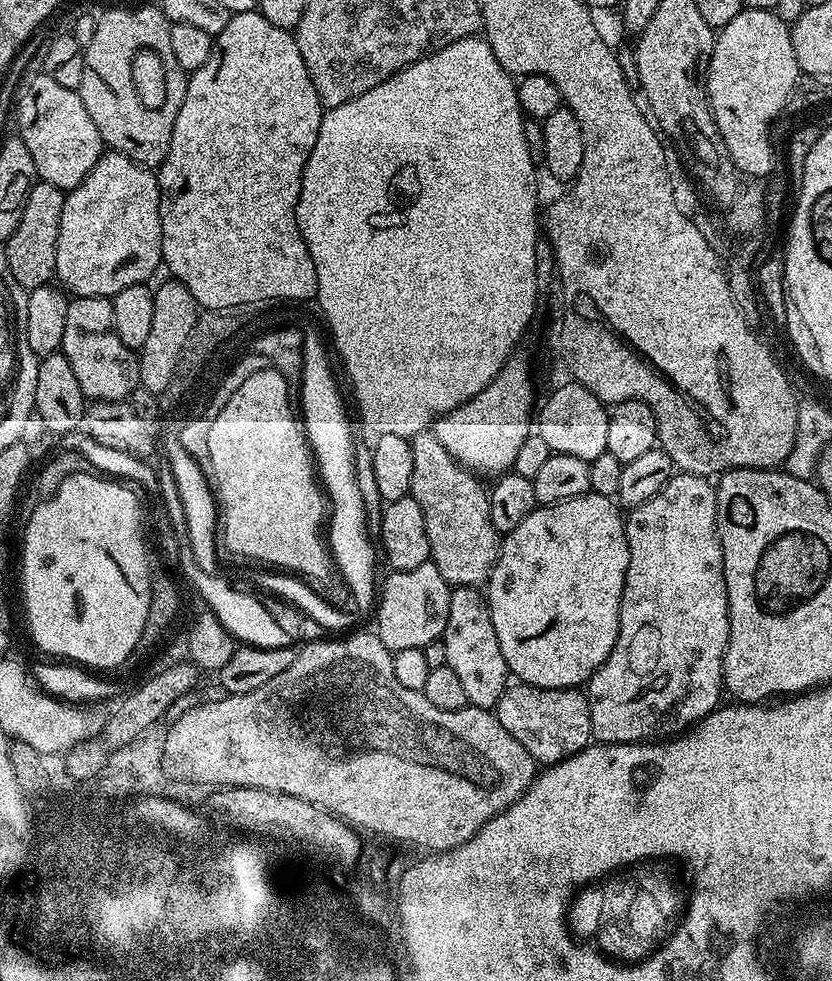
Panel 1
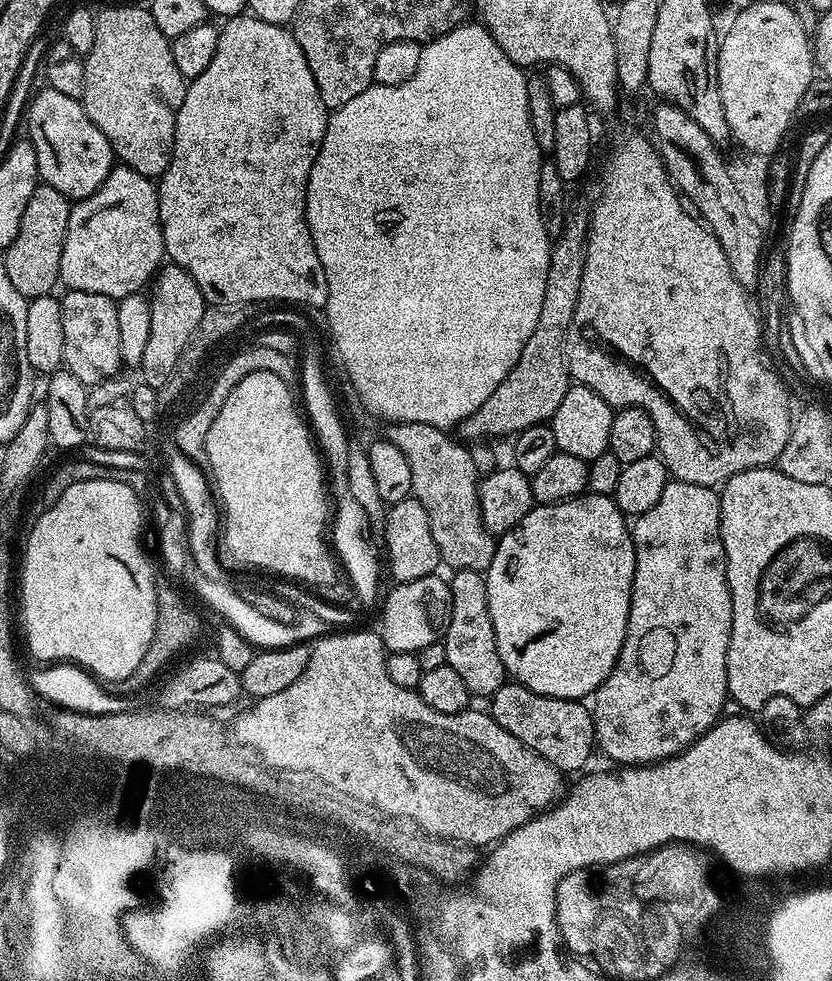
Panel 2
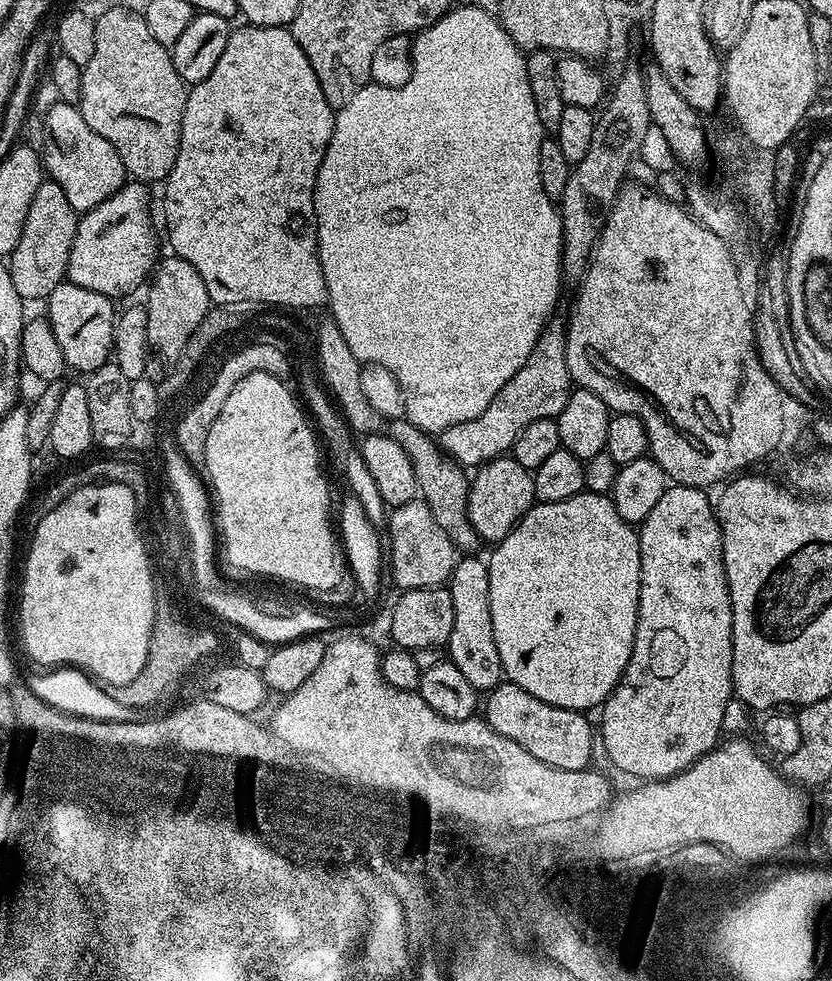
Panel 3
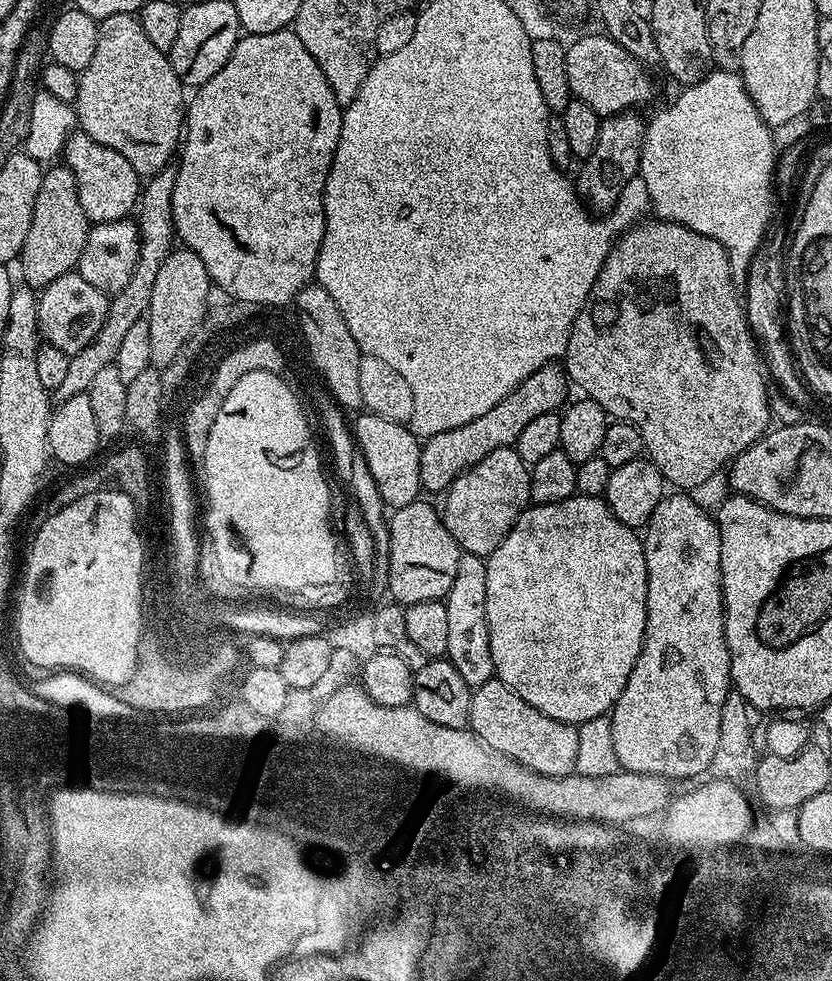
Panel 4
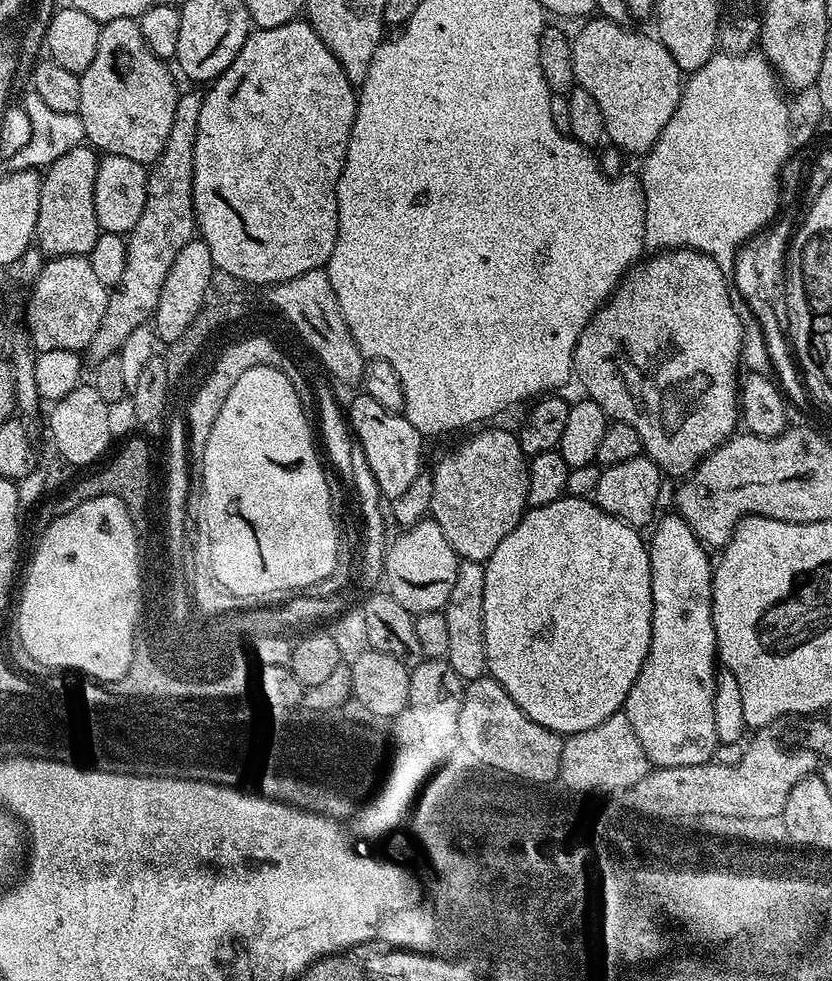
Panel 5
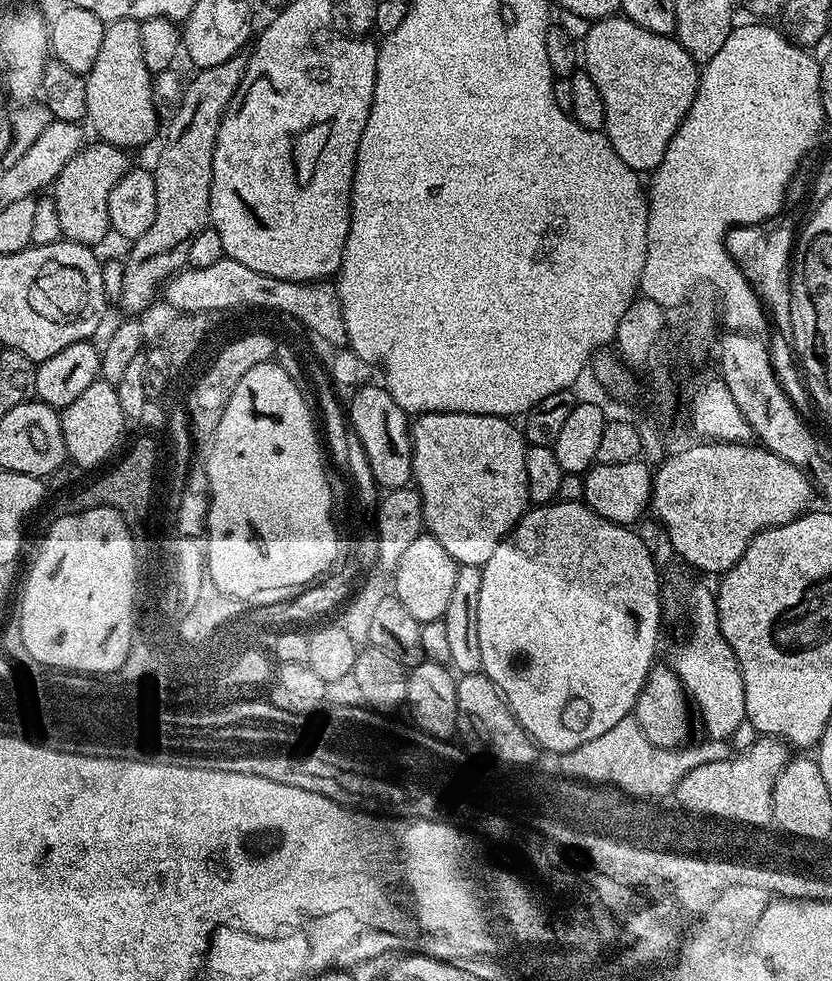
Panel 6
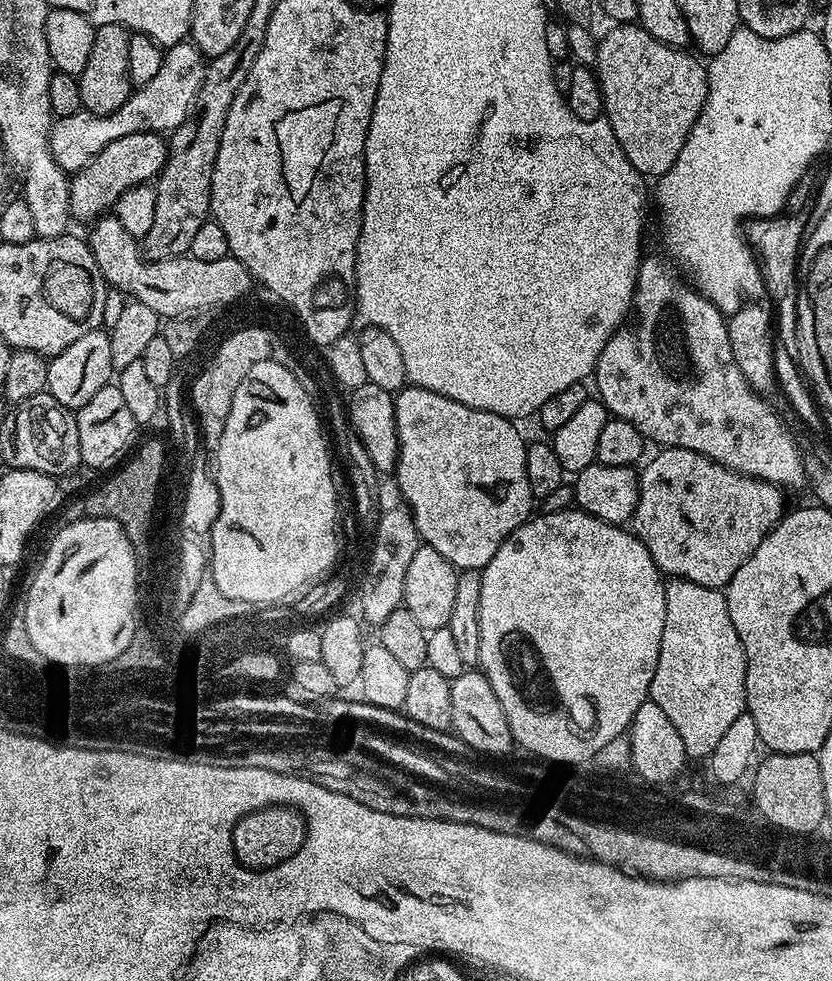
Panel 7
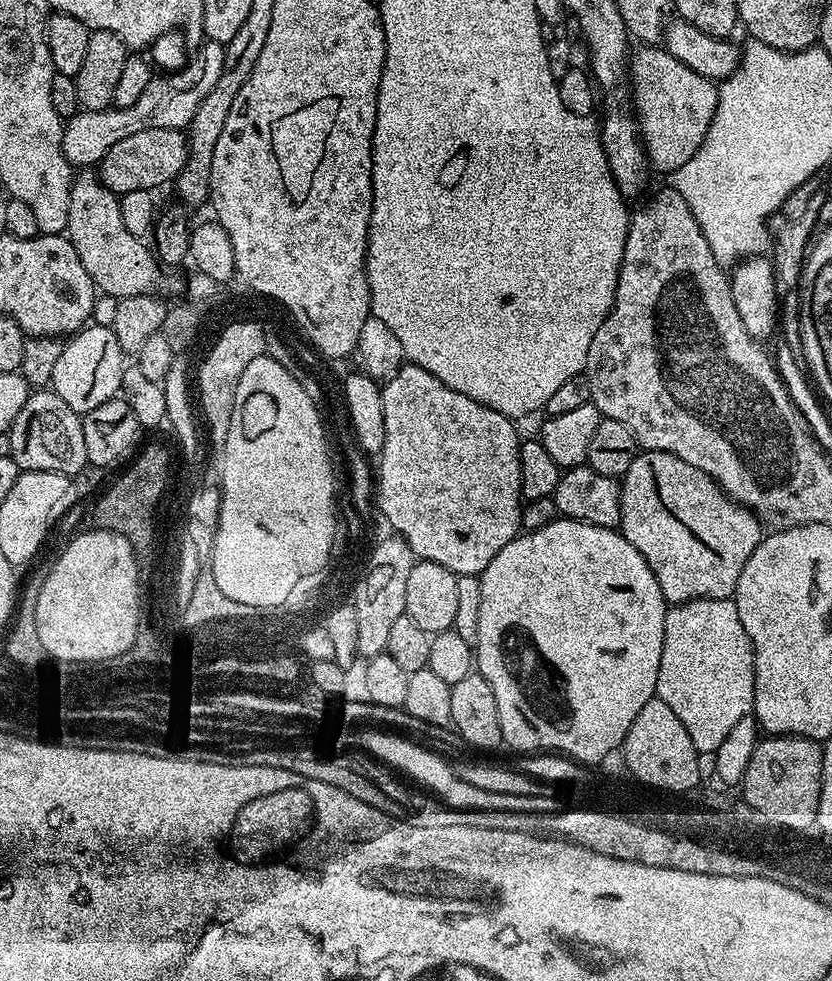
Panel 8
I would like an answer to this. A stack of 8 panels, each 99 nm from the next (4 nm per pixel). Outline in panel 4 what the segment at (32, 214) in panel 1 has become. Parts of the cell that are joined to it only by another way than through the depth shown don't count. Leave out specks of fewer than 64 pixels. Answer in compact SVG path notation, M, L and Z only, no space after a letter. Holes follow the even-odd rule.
M67 166L47 169L42 178L42 186L38 186L38 198L34 198L34 218L30 218L30 231L26 233L26 242L22 242L22 250L18 257L20 272L24 275L23 283L33 290L42 290L54 278L62 278L73 271L82 258L82 250L86 246L90 221L78 202L78 182L74 182L74 174Z

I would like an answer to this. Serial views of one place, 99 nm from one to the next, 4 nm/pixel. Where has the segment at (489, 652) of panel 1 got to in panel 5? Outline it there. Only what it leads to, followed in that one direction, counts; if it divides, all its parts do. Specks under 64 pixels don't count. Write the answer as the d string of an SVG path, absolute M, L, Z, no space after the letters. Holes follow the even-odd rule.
M461 559L458 578L454 578L454 590L443 608L446 627L450 634L450 646L446 657L448 665L467 682L485 675L488 659L484 649L484 564L478 560Z

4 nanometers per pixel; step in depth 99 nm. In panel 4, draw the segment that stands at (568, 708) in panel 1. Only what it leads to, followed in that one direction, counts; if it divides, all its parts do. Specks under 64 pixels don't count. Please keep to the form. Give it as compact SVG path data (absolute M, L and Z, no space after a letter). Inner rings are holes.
M495 678L482 686L472 689L470 714L467 727L486 746L525 764L543 776L570 776L575 773L578 758L578 727L566 722L558 722L542 710L534 710L530 702L518 698L510 686Z

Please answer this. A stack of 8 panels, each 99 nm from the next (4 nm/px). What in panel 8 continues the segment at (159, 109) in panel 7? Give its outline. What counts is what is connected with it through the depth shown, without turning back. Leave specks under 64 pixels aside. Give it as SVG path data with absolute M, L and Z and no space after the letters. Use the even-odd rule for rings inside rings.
M208 40L197 48L200 49L191 53L183 68L153 75L150 86L146 86L146 91L135 100L134 106L109 106L102 112L81 110L76 115L67 117L64 125L64 153L68 163L80 170L91 169L99 165L114 142L122 142L122 138L130 138L130 134L138 134L138 130L187 129L202 98L214 90L214 82L218 82L218 74L222 74L224 65L225 45Z

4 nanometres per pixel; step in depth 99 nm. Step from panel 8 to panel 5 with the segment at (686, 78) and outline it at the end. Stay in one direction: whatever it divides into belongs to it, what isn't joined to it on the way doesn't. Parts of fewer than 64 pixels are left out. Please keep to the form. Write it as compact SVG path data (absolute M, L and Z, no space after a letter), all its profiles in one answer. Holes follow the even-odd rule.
M592 18L584 23L588 22L581 26L577 36L571 37L576 83L598 102L608 140L621 153L647 154L680 101L682 73L678 62L651 35L639 36L613 20Z

